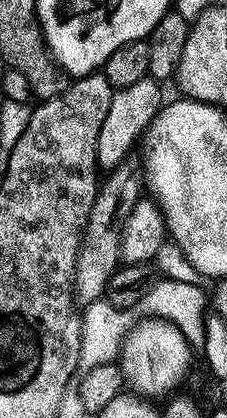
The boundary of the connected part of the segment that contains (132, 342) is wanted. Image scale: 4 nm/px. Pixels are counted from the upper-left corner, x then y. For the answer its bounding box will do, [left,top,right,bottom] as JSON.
[119,318,195,401]

